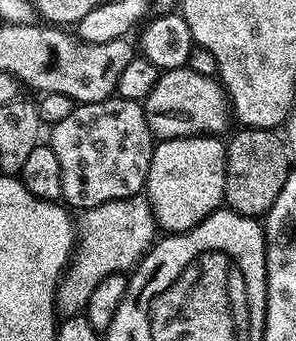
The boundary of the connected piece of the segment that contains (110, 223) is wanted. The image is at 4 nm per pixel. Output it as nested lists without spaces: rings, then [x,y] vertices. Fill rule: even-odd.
[[[145,194],[87,207],[81,215],[82,223],[80,219],[76,227],[76,254],[59,279],[58,292],[54,294],[54,306],[62,317],[83,314],[96,285],[109,275],[120,275],[137,267],[156,239],[154,214]]]

